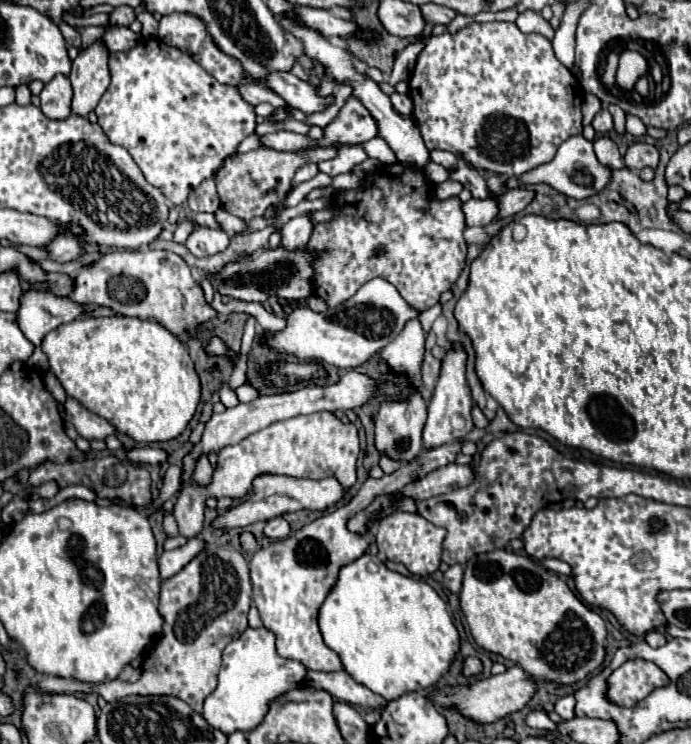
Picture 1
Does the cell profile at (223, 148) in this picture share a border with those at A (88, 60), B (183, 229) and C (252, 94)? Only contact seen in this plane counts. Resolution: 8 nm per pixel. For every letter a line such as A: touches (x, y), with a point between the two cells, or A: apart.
A: touches (109, 82)
B: apart
C: touches (243, 98)

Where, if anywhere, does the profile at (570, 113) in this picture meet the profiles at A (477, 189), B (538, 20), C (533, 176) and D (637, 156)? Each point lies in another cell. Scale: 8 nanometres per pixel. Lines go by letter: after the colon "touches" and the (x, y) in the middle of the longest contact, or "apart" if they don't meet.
A: touches (479, 170)
B: touches (531, 32)
C: touches (546, 161)
D: apart

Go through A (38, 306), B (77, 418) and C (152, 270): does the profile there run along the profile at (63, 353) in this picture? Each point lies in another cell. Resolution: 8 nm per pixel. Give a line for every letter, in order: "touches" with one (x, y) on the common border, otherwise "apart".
A: touches (49, 332)
B: touches (93, 412)
C: touches (155, 321)

